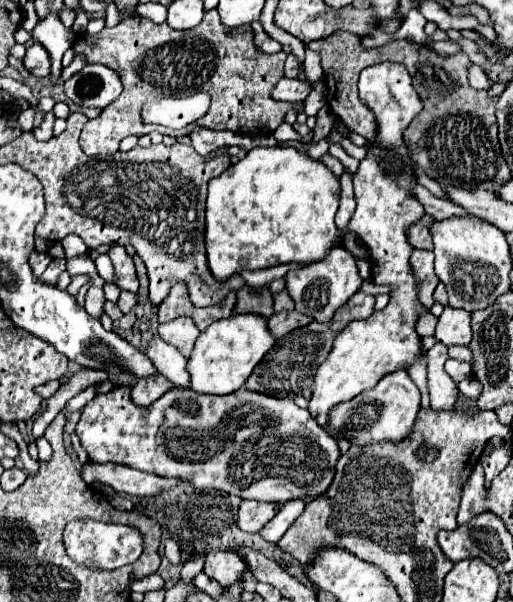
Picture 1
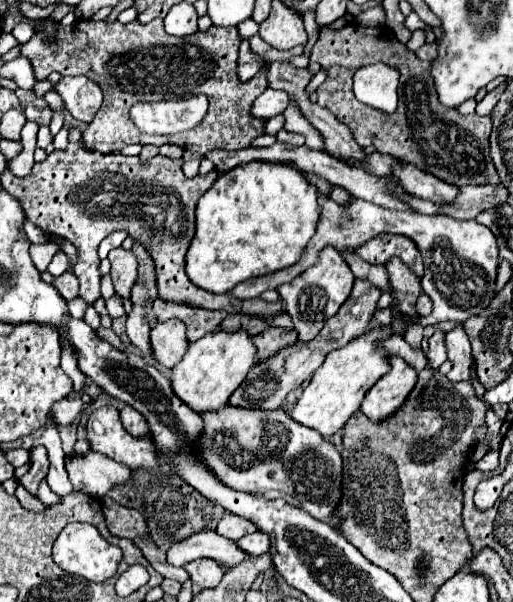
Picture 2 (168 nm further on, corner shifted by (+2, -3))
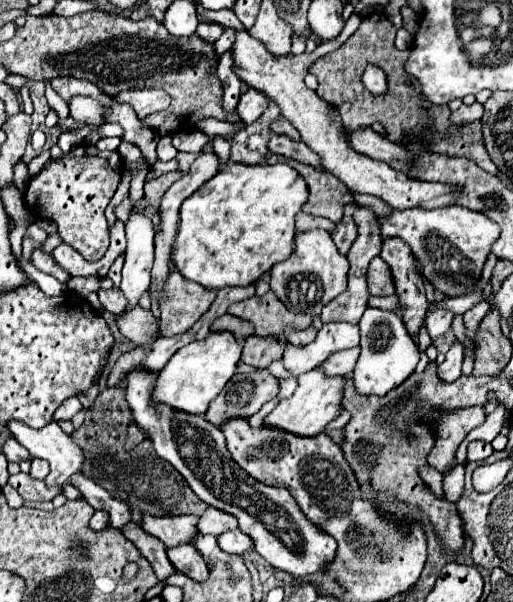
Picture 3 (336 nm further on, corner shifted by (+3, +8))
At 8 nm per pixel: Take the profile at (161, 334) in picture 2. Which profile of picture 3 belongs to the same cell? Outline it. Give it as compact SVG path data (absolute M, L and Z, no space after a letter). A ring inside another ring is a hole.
M142 307L120 313L118 315L118 327L126 339L134 341L140 347L152 345L158 337L162 337L160 325L158 325L156 317L152 315L152 311L146 311Z

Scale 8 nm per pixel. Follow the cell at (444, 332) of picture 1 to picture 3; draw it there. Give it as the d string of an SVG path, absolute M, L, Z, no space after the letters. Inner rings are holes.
M456 341L450 351L446 353L444 363L440 363L438 373L444 381L456 381L462 375L462 361L464 361L464 345Z

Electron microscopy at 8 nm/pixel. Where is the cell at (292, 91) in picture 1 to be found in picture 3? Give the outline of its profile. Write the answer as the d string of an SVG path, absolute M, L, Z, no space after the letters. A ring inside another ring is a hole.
M248 89L246 93L240 95L240 103L236 109L244 123L254 123L268 109L270 103L272 99L268 95L260 93L258 89Z

